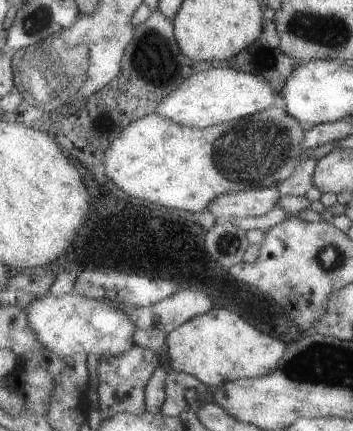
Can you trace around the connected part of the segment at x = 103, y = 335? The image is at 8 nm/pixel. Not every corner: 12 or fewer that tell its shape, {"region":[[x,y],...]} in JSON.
{"region":[[48,293],[27,308],[46,349],[121,357],[131,316],[108,300]]}

